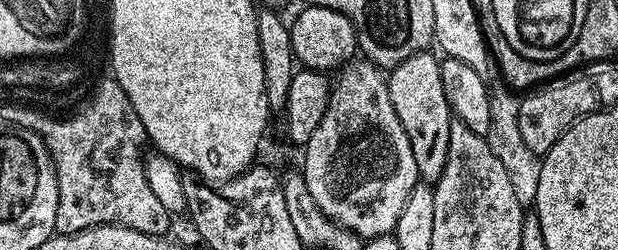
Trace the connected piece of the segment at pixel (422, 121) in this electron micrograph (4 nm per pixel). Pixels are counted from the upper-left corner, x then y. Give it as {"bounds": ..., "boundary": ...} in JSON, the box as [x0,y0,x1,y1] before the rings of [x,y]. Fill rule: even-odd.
{"bounds":[387,52,455,184],"boundary":[[[422,52],[415,56],[407,56],[407,60],[388,71],[387,81],[391,104],[395,104],[399,124],[403,124],[407,140],[411,140],[417,177],[422,183],[435,184],[439,176],[443,176],[443,168],[447,164],[447,139],[451,137],[450,126],[455,121],[449,112],[447,96],[443,93],[438,55]]]}

